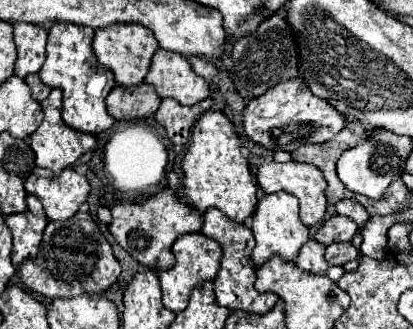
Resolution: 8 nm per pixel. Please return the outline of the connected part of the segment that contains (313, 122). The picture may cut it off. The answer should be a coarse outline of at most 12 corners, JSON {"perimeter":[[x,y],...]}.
{"perimeter":[[300,77],[244,109],[244,133],[294,151],[336,137],[348,119]]}

